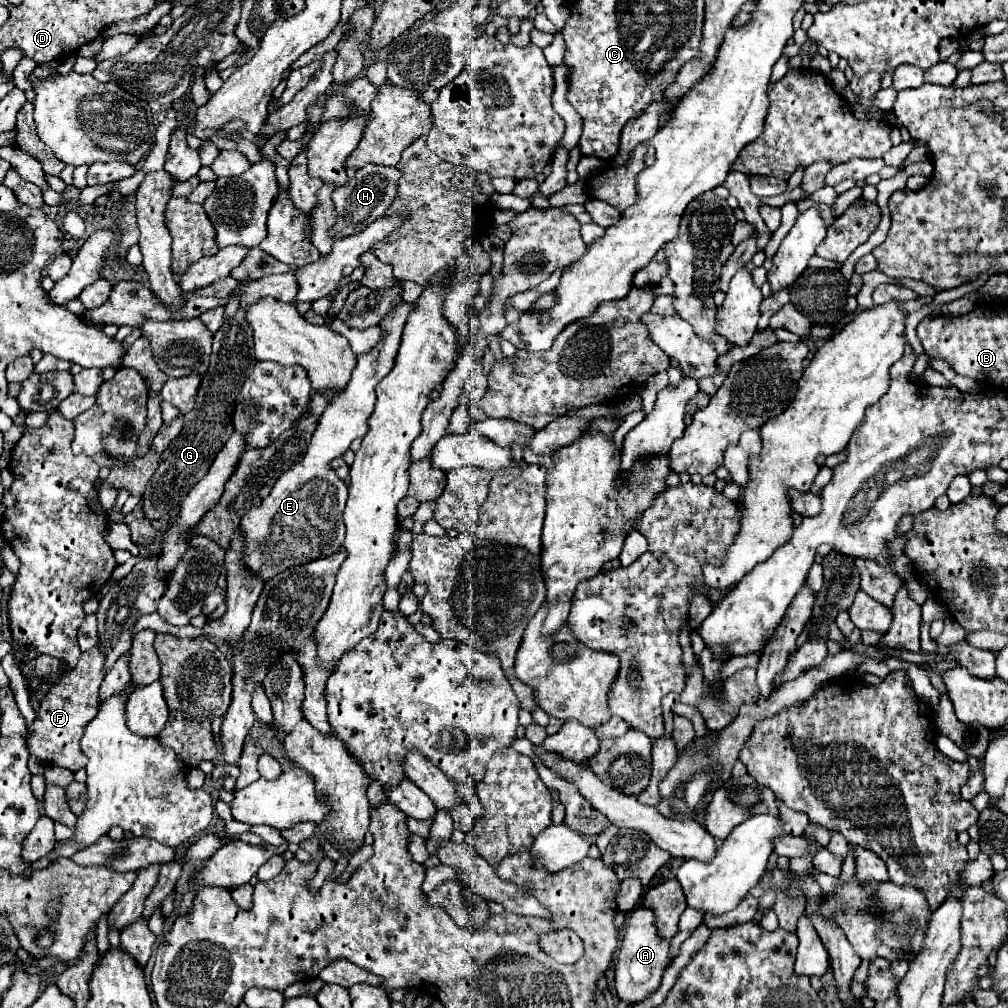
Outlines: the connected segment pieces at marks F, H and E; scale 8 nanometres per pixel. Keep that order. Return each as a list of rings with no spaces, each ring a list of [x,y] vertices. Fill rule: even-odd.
[[[97,643],[93,649],[83,651],[75,669],[67,669],[67,665],[49,655],[37,655],[31,661],[21,663],[21,673],[25,677],[29,695],[33,695],[41,685],[49,685],[49,691],[39,699],[39,707],[35,709],[35,721],[31,723],[31,733],[27,737],[29,753],[39,761],[51,767],[65,767],[73,773],[87,765],[87,757],[81,751],[81,735],[85,725],[97,715],[99,707],[99,685],[105,679],[105,647]],[[55,675],[57,683],[47,683],[47,677]]]
[[[367,163],[363,169],[355,171],[353,179],[349,179],[345,185],[341,185],[333,191],[337,221],[335,221],[335,227],[331,229],[331,233],[335,237],[355,235],[365,225],[369,225],[373,219],[381,217],[387,211],[387,207],[391,207],[391,203],[397,195],[397,185],[399,185],[401,173],[403,171],[399,171],[399,167],[385,167],[385,165],[375,165],[375,163]]]
[[[403,303],[381,321],[385,343],[381,343],[377,351],[369,351],[369,355],[359,355],[347,387],[333,397],[321,415],[305,459],[301,459],[297,467],[285,471],[273,485],[269,497],[263,499],[261,507],[249,509],[241,519],[241,531],[245,533],[245,565],[265,581],[287,567],[305,565],[341,549],[345,537],[341,515],[347,501],[347,485],[337,477],[331,461],[343,457],[349,445],[367,433],[367,419],[375,407],[375,385],[379,385],[379,381],[395,367],[401,331],[409,311],[411,305]]]

